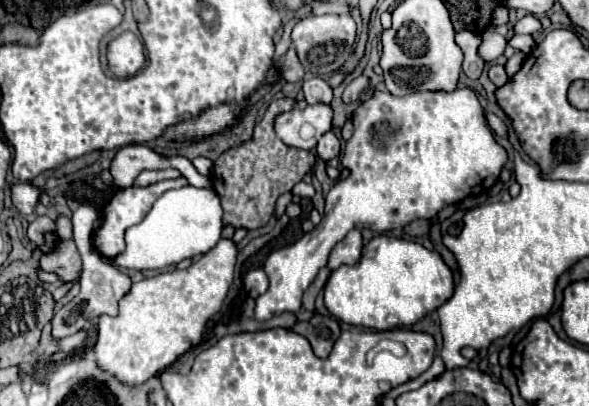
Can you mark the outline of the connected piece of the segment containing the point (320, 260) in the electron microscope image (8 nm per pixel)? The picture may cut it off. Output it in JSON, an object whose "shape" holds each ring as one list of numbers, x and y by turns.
{"shape":[[459,87,459,89,455,89,453,93,443,93,443,91,437,91,437,93,425,91,425,93,421,93,421,91,419,91,419,93,409,93,409,95,405,95,405,97,395,97,395,95,391,95,389,91,375,91,375,95,373,95,371,99,367,99,359,109,355,109,355,121,353,121,353,125,355,125,353,137,347,141,347,151,343,153,343,159,341,159,341,161,343,161,343,167,347,167,347,169,351,171,351,175,349,175,347,179,337,181,335,187,329,191,329,195,327,195,327,205,325,205,325,215,323,215,321,223,319,223,311,233,305,233,297,243,293,243,293,245,289,245,289,247,283,247,283,249,277,249,277,251,273,251,273,253,267,257,263,269,265,269,267,277,269,277,269,289,267,289,263,295,257,297,257,305,255,305,255,319,257,319,257,321,271,319,273,315,279,315,279,313,285,313,285,311,291,311,291,313,299,311,299,309,301,309,303,291,311,285,311,281,315,279,315,275,319,273,319,269,327,265,327,255,329,255,331,247,333,247,335,243,339,243,351,229,357,229,357,227,363,229,363,227,365,227,365,229,383,233,383,231,391,231,391,229,401,229,401,227,409,225,409,223,415,221,415,219,431,219,431,217,435,217,443,207,447,207,447,205,451,205,451,203,455,203,455,201,463,201,465,197,471,195,471,191,479,191,479,187,485,185,487,177,489,177,489,189,491,189,493,183,499,179,501,169,503,169,503,165,505,165,505,161,507,161,505,149,495,141,495,135,493,135,493,131,491,131,489,125,487,125,485,109,481,107,477,95,475,95,469,87]]}

